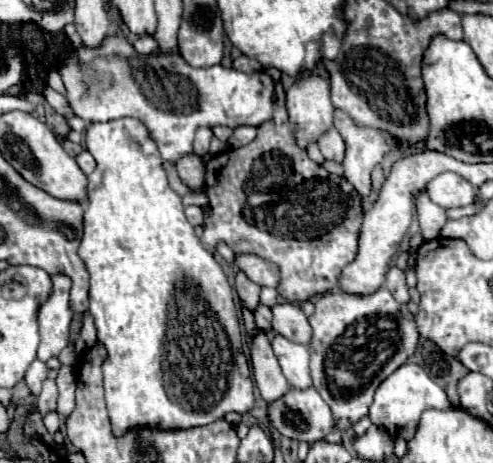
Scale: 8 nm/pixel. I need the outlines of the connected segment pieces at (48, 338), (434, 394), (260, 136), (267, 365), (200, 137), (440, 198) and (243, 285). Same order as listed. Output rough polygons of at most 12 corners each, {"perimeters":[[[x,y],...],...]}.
{"perimeters":[[[51,275],[53,291],[39,307],[41,361],[69,343],[71,279]],[[415,363],[375,391],[371,421],[411,439],[425,409],[449,409],[445,391]],[[275,85],[215,155],[201,243],[279,265],[307,301],[355,259],[361,195],[297,147]],[[265,331],[251,337],[253,375],[265,401],[289,389]],[[197,131],[195,155],[209,153],[213,131]],[[457,173],[427,185],[431,201],[445,209],[475,199],[475,187]],[[243,271],[235,277],[241,301],[253,311],[259,303],[259,285]]]}

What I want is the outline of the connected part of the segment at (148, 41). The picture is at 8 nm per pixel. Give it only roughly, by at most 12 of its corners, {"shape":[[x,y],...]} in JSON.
{"shape":[[151,35],[139,37],[133,45],[139,53],[149,55],[159,49]]}

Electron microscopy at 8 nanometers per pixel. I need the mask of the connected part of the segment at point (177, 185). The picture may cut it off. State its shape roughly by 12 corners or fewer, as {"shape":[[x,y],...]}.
{"shape":[[165,163],[169,185],[185,195],[189,189],[179,181],[177,171],[171,163]]}

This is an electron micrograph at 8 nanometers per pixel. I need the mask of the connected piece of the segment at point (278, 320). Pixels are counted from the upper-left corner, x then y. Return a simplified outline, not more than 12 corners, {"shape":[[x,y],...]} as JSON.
{"shape":[[297,303],[271,307],[271,327],[291,341],[309,343],[311,327]]}

